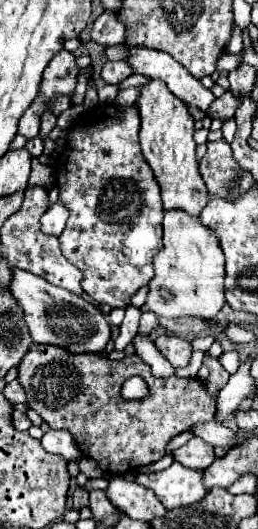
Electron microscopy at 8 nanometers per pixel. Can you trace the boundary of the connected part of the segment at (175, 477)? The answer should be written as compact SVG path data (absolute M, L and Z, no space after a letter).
M173 463L171 467L157 473L134 475L129 472L124 477L151 489L165 509L175 509L195 503L207 495L207 487L203 487L201 475L203 469L189 469L181 463Z

